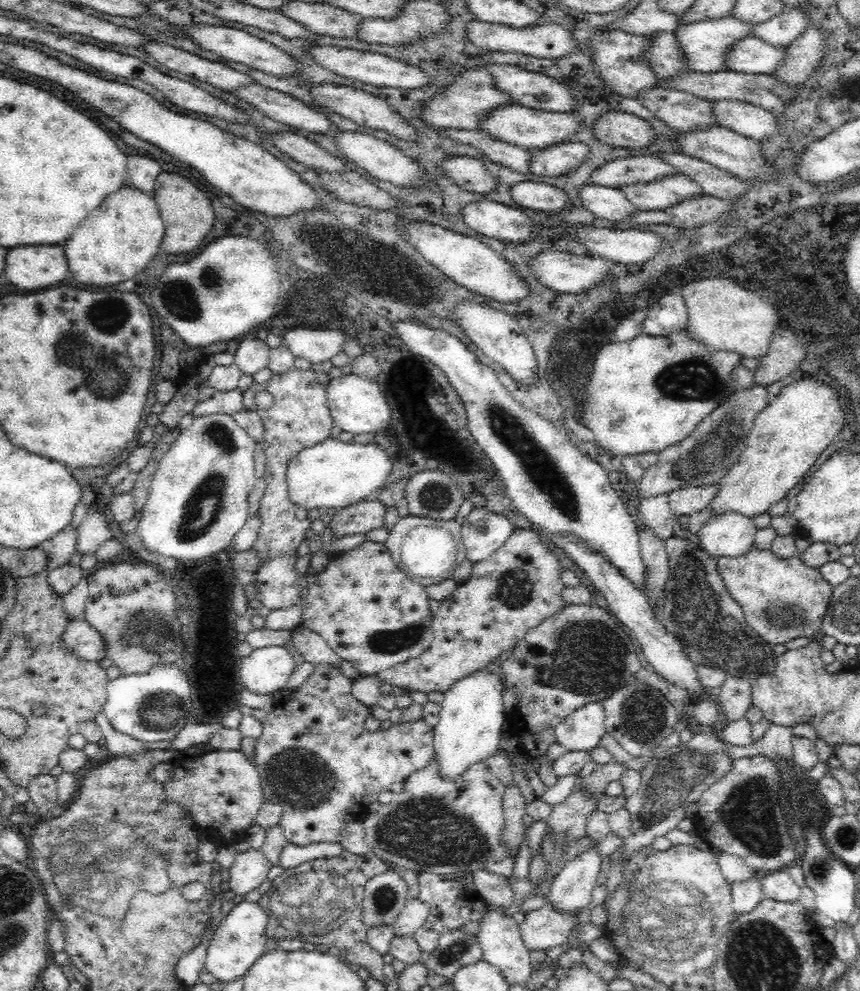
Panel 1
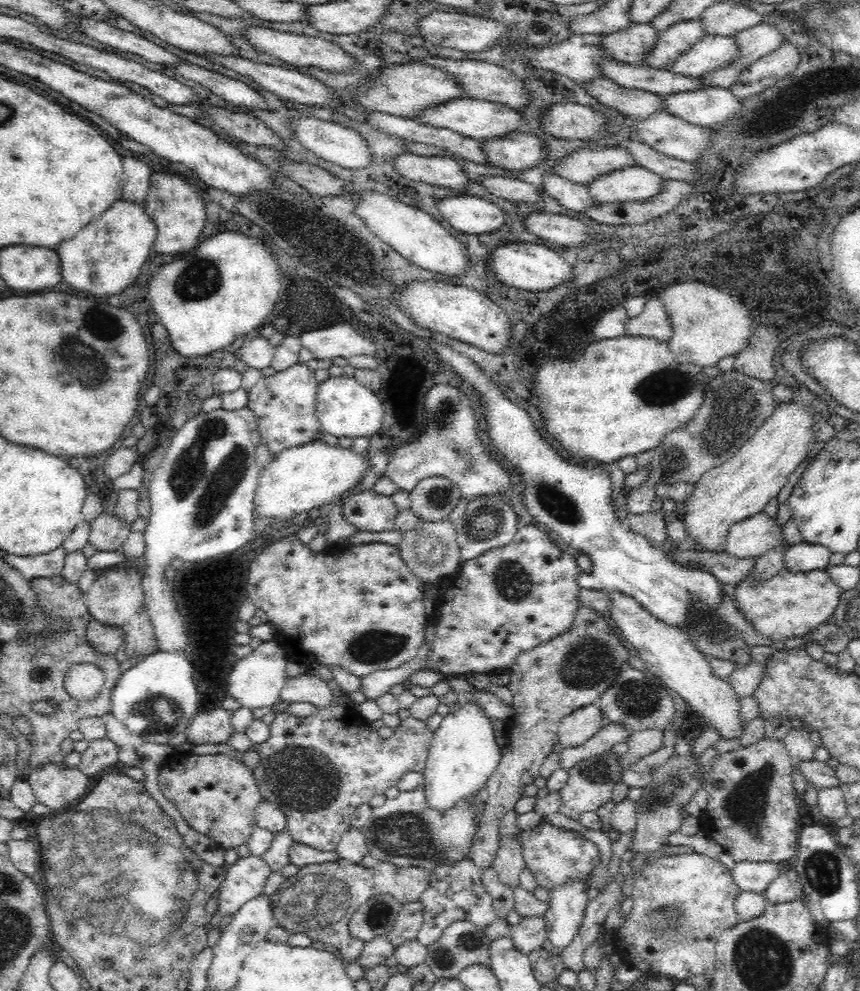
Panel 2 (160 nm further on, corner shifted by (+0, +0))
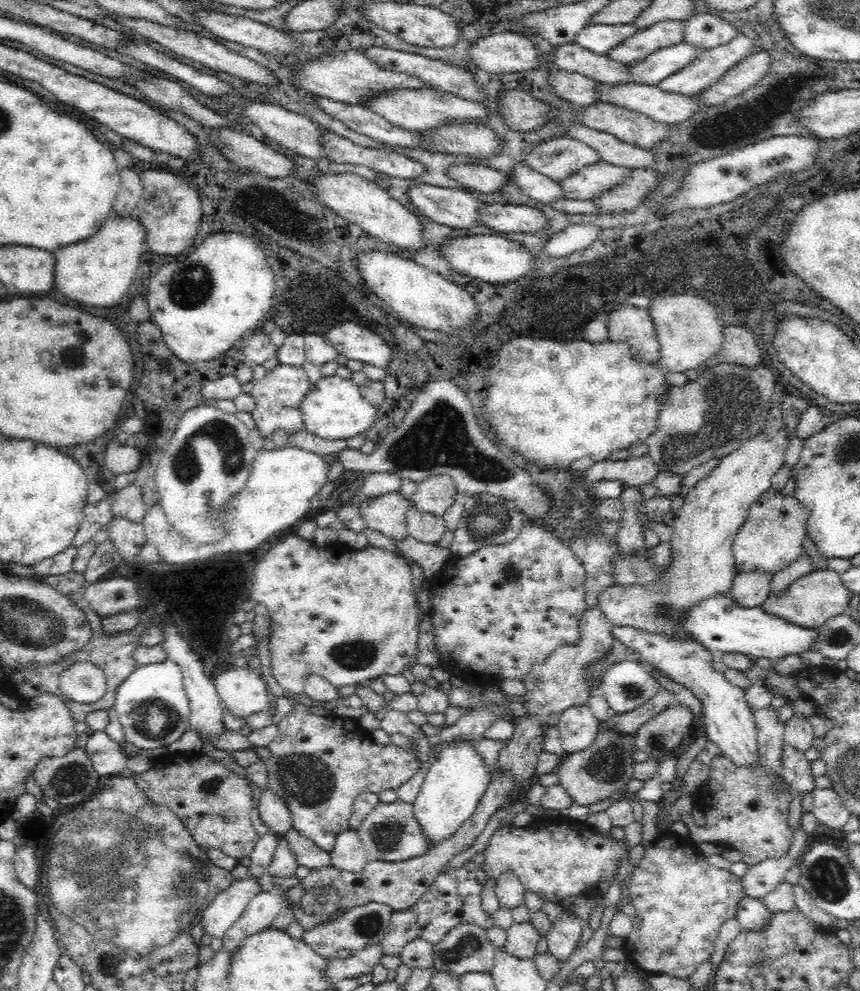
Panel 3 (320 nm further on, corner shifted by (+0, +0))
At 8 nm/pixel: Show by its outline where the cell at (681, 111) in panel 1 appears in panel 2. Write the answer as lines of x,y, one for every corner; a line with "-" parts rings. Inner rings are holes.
602,76
595,77
581,88
600,105
616,109
631,119
646,119
649,114
664,112
659,96
636,89
621,88
618,84

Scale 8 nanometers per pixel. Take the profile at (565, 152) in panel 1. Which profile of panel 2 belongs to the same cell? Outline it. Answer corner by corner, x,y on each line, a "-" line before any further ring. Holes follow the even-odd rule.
524,131
480,141
480,149
486,155
487,164
499,166
506,170
524,170
532,168
538,162
548,162
544,158
542,140

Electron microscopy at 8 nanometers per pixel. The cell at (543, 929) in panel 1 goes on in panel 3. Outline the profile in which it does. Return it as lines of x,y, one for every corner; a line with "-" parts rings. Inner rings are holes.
514,923
505,931
504,949
513,957
532,959
543,946
543,937
531,923

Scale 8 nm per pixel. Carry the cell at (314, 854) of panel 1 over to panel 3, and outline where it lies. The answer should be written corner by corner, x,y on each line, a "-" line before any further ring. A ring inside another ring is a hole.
295,828
284,833
286,845
292,851
299,866
309,869
319,869
330,865
330,853
317,846
313,840
302,836

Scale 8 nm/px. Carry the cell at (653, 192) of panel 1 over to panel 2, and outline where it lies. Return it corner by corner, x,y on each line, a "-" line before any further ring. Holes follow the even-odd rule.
636,166
612,170
596,176
584,187
596,204
608,202
642,202
656,196
662,188
663,178
652,171

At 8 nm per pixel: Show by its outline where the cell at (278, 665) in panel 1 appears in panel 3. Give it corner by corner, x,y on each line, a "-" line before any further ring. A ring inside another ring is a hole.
249,667
222,669
213,681
224,708
236,718
269,711
265,678

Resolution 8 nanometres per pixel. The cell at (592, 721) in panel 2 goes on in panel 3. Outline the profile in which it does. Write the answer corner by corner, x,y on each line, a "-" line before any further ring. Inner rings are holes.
587,704
567,708
557,723
565,754
588,748
596,738
599,727
600,721

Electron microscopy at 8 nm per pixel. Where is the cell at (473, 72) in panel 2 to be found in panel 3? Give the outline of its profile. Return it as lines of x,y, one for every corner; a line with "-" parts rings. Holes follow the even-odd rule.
370,46
369,48
360,51
363,56
366,56
384,70
389,72
398,72
400,74
407,74
407,76
413,76
419,78
425,87
430,87
434,90
440,90
446,93
454,94
455,96
464,98
465,100
478,101
481,100
481,94
479,94
479,85
474,82
472,74
464,68
456,68
456,66
449,66
444,62
438,60
430,60
424,56
416,53
401,52
400,50
386,49
380,46

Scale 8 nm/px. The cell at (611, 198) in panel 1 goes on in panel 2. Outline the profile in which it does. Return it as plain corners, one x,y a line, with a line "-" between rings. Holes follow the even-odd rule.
554,173
542,174
542,186
539,190
568,211
582,213
591,207
598,206
596,201
590,199
590,193
584,185
574,184

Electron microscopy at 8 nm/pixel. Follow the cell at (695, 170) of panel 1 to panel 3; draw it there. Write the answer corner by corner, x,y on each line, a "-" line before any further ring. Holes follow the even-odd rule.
574,124
569,127
565,137
576,140
594,149
600,161
624,168
654,168
655,154
653,151
617,140
606,132
597,132
592,128

